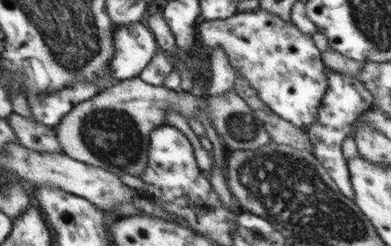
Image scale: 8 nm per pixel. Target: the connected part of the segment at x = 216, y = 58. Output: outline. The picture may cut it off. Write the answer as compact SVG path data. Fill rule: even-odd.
M217 47L209 55L207 62L209 66L209 87L205 93L209 96L219 97L219 95L225 95L227 91L234 89L236 71L227 61L227 55L221 47Z

